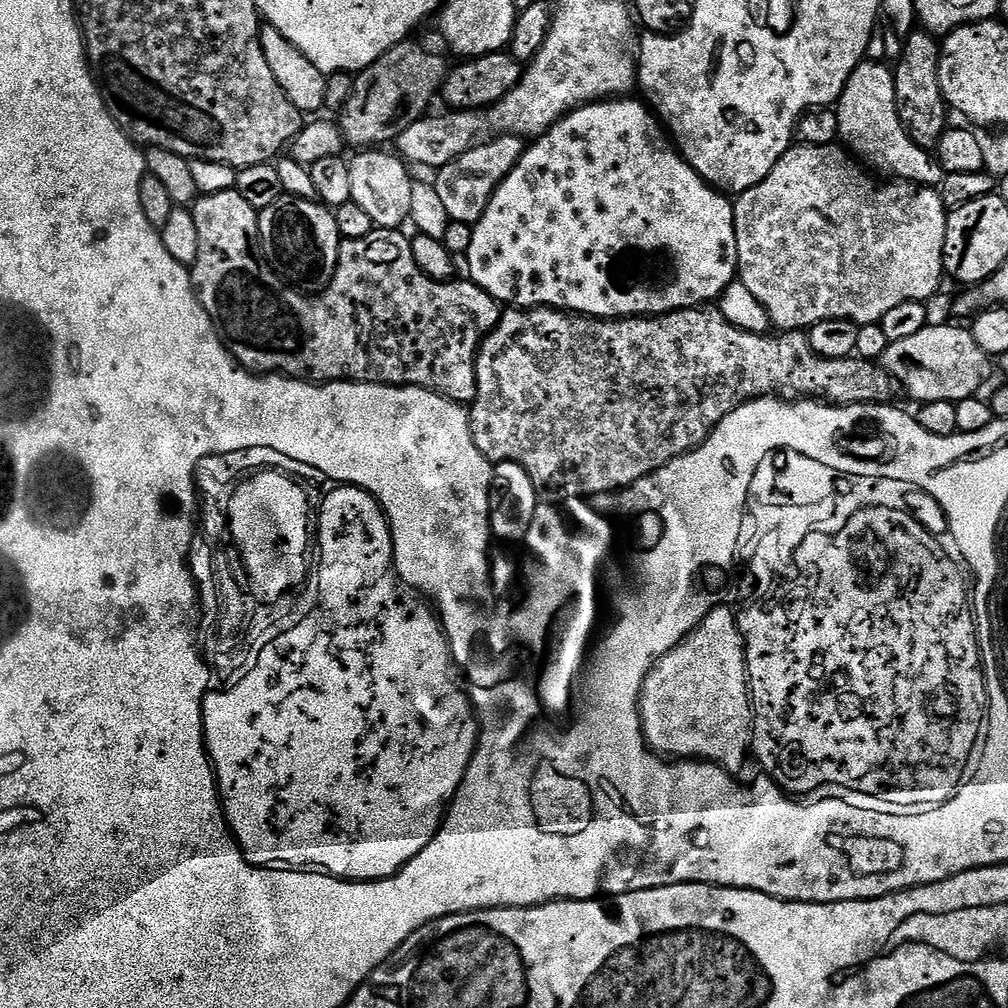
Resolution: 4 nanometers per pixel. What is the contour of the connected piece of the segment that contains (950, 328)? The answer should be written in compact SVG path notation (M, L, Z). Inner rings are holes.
M929 323L911 338L889 344L882 367L889 377L917 405L926 402L950 402L965 400L977 395L988 376L990 358L974 342L967 327L955 328L952 324Z

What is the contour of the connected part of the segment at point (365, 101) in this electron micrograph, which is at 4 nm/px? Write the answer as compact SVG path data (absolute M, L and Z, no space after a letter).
M405 38L399 44L382 54L368 68L355 73L352 89L346 98L343 108L338 112L340 133L344 136L345 145L356 150L372 150L377 146L388 146L388 143L399 141L400 136L406 130L406 126L414 126L414 122L424 119L432 99L437 99L438 93L444 87L444 79L450 71L447 64L436 52L415 44L412 38Z

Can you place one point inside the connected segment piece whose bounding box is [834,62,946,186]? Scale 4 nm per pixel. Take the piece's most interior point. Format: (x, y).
(867, 113)

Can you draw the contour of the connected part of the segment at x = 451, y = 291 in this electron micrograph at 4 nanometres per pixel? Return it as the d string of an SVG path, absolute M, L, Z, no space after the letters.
M235 190L230 192L219 192L218 194L210 194L209 196L201 195L196 203L191 205L190 211L194 218L194 226L198 226L198 258L196 263L191 265L190 271L192 274L192 285L196 287L196 296L200 300L201 306L206 310L206 314L215 323L217 329L222 333L222 339L225 345L231 346L230 351L236 357L240 367L248 369L252 374L279 374L287 376L294 380L306 380L309 382L363 382L365 384L399 384L401 386L411 386L413 388L431 388L439 396L446 396L450 400L455 400L457 404L464 406L473 400L476 396L476 354L480 351L480 342L492 331L492 328L497 324L502 315L501 305L490 294L486 294L486 290L482 290L478 285L472 283L471 279L453 278L451 280L432 280L426 274L422 274L422 270L418 270L418 266L414 262L414 254L412 253L412 241L406 235L403 236L403 231L393 230L390 228L381 228L373 230L367 238L358 238L357 240L344 240L340 246L338 254L338 266L334 278L328 283L328 287L319 294L305 294L303 291L297 290L295 287L289 286L277 273L274 271L271 263L265 262L258 255L260 247L260 231L258 230L258 222L260 221L258 210L254 206L250 206L250 202L246 202L246 198L242 198L242 194L238 194Z

